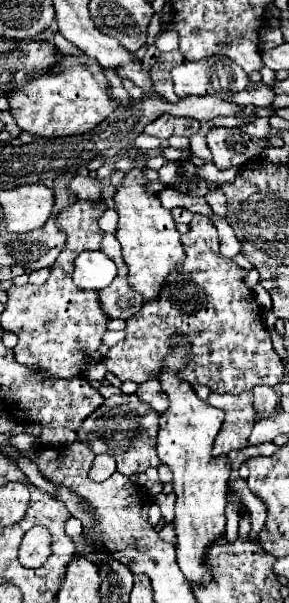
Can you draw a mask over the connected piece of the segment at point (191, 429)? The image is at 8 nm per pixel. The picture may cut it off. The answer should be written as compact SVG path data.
M174 333L170 337L172 349L162 359L162 369L158 381L162 383L162 391L168 395L170 405L160 415L160 433L158 433L158 457L164 465L170 467L174 479L174 495L176 495L176 517L174 517L174 531L176 531L176 553L180 571L188 579L192 587L208 585L212 581L212 571L208 563L208 549L214 545L216 539L224 537L226 517L224 517L224 487L228 485L230 477L230 463L228 457L214 457L212 455L212 441L218 435L224 411L210 407L202 401L194 387L180 379L180 369L188 363L188 351L192 349L190 341L182 333Z

